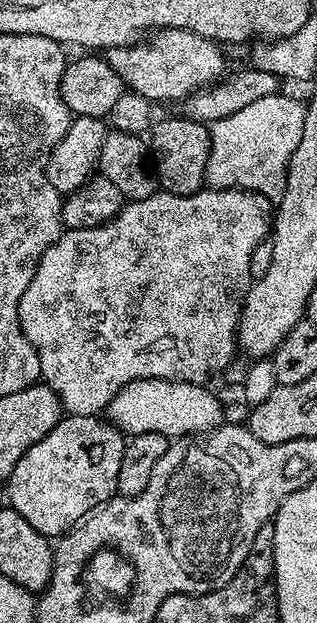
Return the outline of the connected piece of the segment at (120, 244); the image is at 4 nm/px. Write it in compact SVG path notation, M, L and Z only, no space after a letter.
M203 188L188 196L156 192L144 200L127 201L111 222L105 222L96 228L66 230L61 234L38 261L32 284L28 284L24 296L20 296L18 319L24 336L28 336L32 348L36 348L36 356L40 356L41 381L50 386L52 392L56 392L63 411L67 415L101 415L112 399L136 380L159 378L173 382L191 382L200 386L209 383L209 378L216 377L236 355L238 321L246 294L250 291L250 265L254 262L254 249L262 241L267 241L271 230L272 202L265 194L257 194L254 190Z

